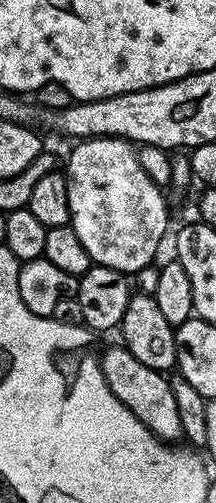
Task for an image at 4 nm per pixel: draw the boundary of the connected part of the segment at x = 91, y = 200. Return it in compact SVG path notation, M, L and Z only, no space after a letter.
M93 136L75 147L66 167L74 234L86 246L93 264L135 274L157 259L156 251L168 232L165 193L150 182L136 157L137 149L129 141L118 136Z

